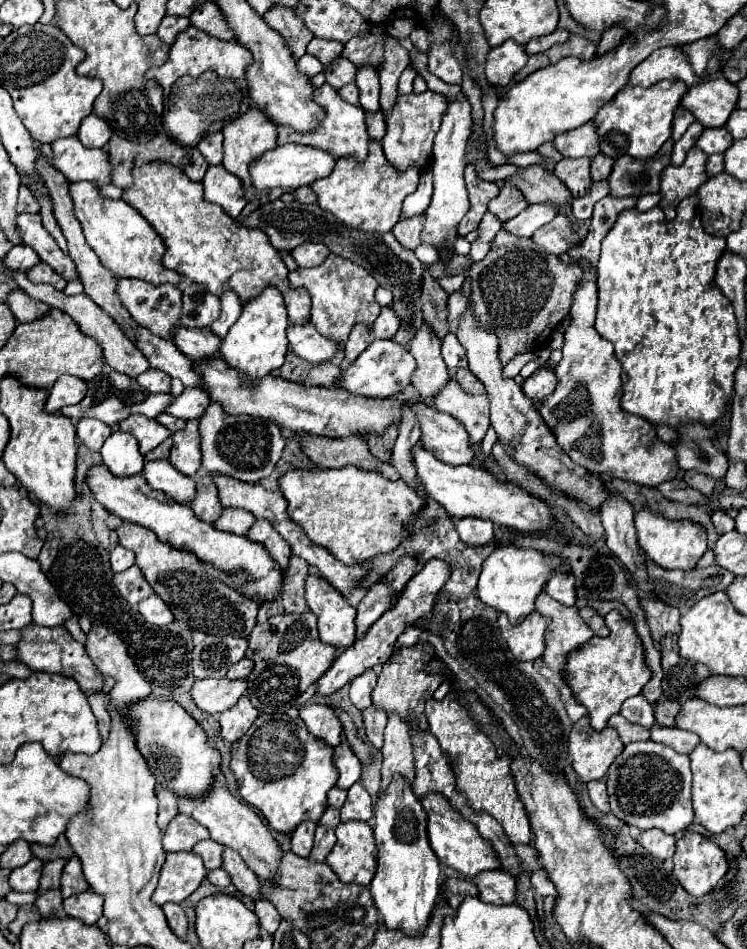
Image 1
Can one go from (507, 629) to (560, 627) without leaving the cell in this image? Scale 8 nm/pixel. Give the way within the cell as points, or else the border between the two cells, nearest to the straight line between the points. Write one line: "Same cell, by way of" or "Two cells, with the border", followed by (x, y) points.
Two cells, with the border (535, 610), (551, 621), (546, 629), (546, 650), (542, 658)

